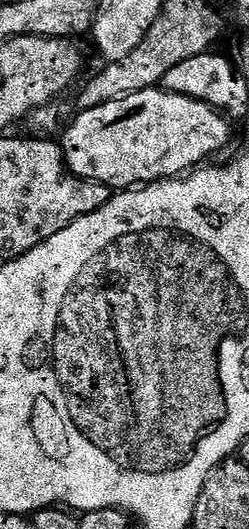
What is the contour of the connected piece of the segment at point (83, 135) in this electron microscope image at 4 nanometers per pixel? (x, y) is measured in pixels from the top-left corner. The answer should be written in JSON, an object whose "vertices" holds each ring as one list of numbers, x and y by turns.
{"vertices":[[163,87,138,91,138,95,114,99,114,103,102,103,93,109,80,109,77,114,72,126,63,130,62,148,68,167,80,177,102,183,113,191,187,174,212,159,207,157,222,152,232,137,229,118,221,110,194,97,169,93]]}

